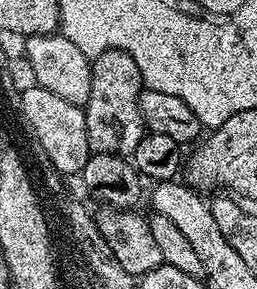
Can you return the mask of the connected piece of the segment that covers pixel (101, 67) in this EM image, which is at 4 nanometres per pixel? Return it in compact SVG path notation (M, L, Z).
M107 51L91 60L90 101L84 106L88 146L95 154L131 157L146 134L140 108L142 80L138 65L125 51Z

